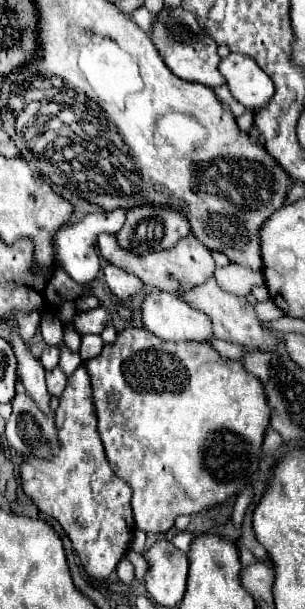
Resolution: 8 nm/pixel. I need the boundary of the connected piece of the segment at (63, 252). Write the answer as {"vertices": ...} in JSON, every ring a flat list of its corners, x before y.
{"vertices":[[116,207,112,211,102,211,102,213,90,213,86,215,80,223,76,225,64,225,54,233,52,239,52,249,54,249,54,263,58,267,62,267,76,283,88,283,92,281,98,271,100,271,100,263,98,263,98,253,94,247,94,239,102,233,116,233,118,227,122,227,126,221,126,209]]}

